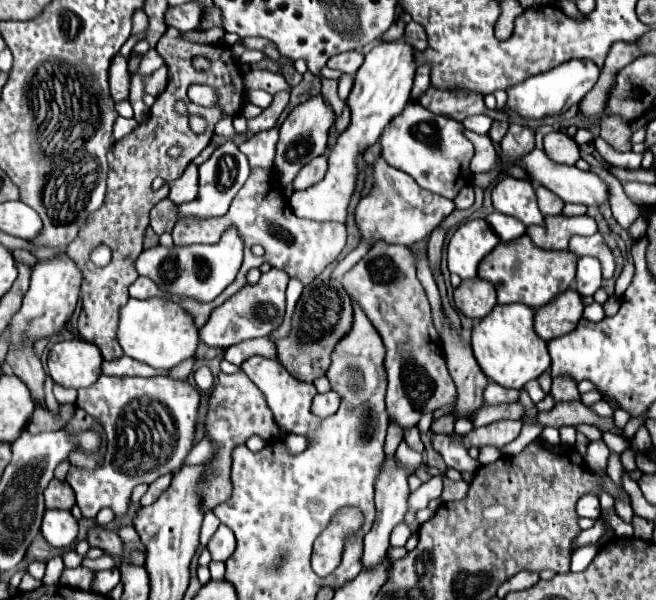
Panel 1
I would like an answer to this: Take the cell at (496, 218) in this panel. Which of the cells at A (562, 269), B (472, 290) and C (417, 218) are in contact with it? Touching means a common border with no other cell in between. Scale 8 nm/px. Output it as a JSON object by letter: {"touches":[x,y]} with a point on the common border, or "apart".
{"A":{"touches":[513,239]},"B":"apart","C":"apart"}

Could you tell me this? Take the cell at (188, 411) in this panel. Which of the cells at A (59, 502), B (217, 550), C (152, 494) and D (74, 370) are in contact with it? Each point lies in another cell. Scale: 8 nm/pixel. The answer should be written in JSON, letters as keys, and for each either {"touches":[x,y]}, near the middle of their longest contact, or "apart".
{"A":{"touches":[72,490]},"B":"apart","C":{"touches":[159,477]},"D":{"touches":[90,384]}}

